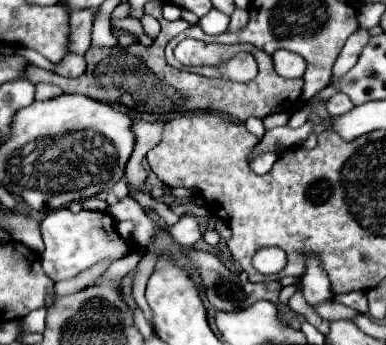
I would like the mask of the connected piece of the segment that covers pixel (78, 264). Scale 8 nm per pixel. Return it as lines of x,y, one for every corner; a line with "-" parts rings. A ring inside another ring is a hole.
68,208
53,210
42,220
40,231
45,246
40,256
41,265
53,282
71,280
79,272
95,266
101,260
115,262
125,258
133,250
133,246
117,234
113,216
106,211
82,209
78,213
73,213

